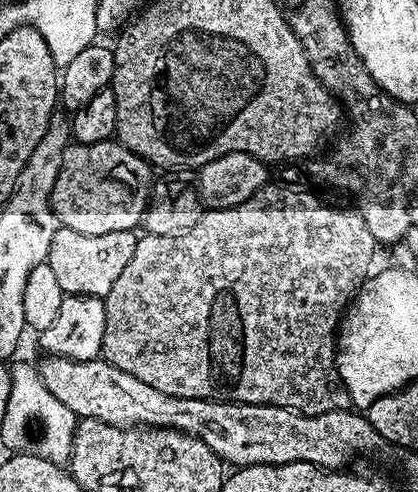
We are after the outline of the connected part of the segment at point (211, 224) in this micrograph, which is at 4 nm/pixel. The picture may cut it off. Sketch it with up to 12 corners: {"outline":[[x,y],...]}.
{"outline":[[295,187],[139,235],[102,358],[173,397],[345,411],[377,244]]}

